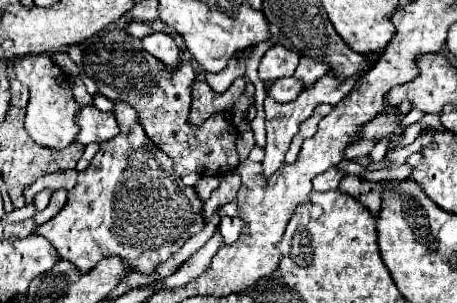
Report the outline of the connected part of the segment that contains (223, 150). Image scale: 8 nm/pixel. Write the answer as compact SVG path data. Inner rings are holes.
M125 16L125 22L117 24L111 32L105 32L103 40L89 40L89 48L83 50L83 70L97 84L99 94L111 102L125 102L137 110L137 122L153 144L175 162L175 172L181 178L189 172L209 172L213 176L233 172L239 164L235 126L227 124L223 114L213 114L199 130L195 130L187 122L191 84L195 80L191 64L183 62L171 80L165 66L141 46L141 40L127 32L127 22L129 16Z

